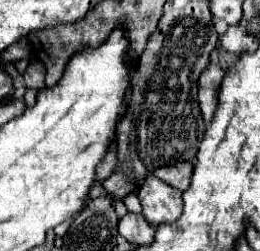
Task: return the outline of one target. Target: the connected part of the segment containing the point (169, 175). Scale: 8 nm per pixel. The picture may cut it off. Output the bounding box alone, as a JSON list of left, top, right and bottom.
[154,162,194,192]

